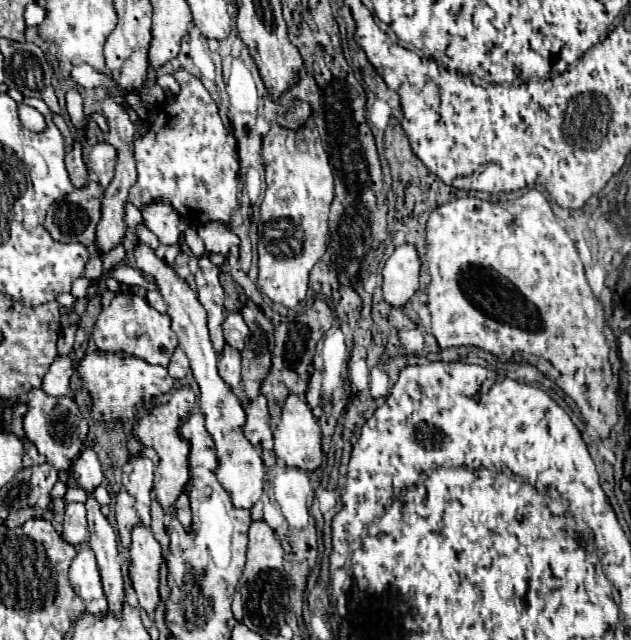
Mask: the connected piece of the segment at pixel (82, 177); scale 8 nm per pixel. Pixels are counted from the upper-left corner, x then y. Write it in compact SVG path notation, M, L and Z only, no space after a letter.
M77 138L75 140L73 150L65 158L67 172L69 172L69 178L71 178L71 182L73 182L75 188L83 188L87 184L87 168L85 168L83 156L81 156L81 140L83 138Z

